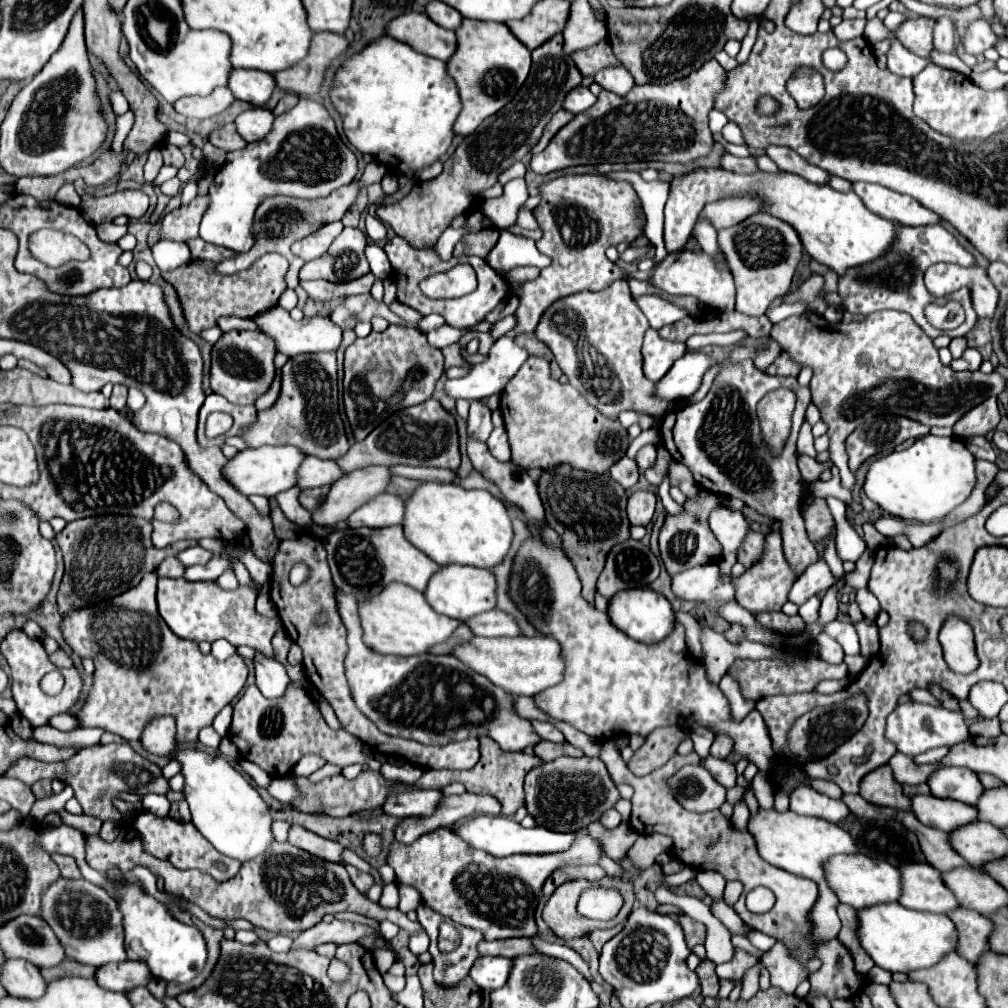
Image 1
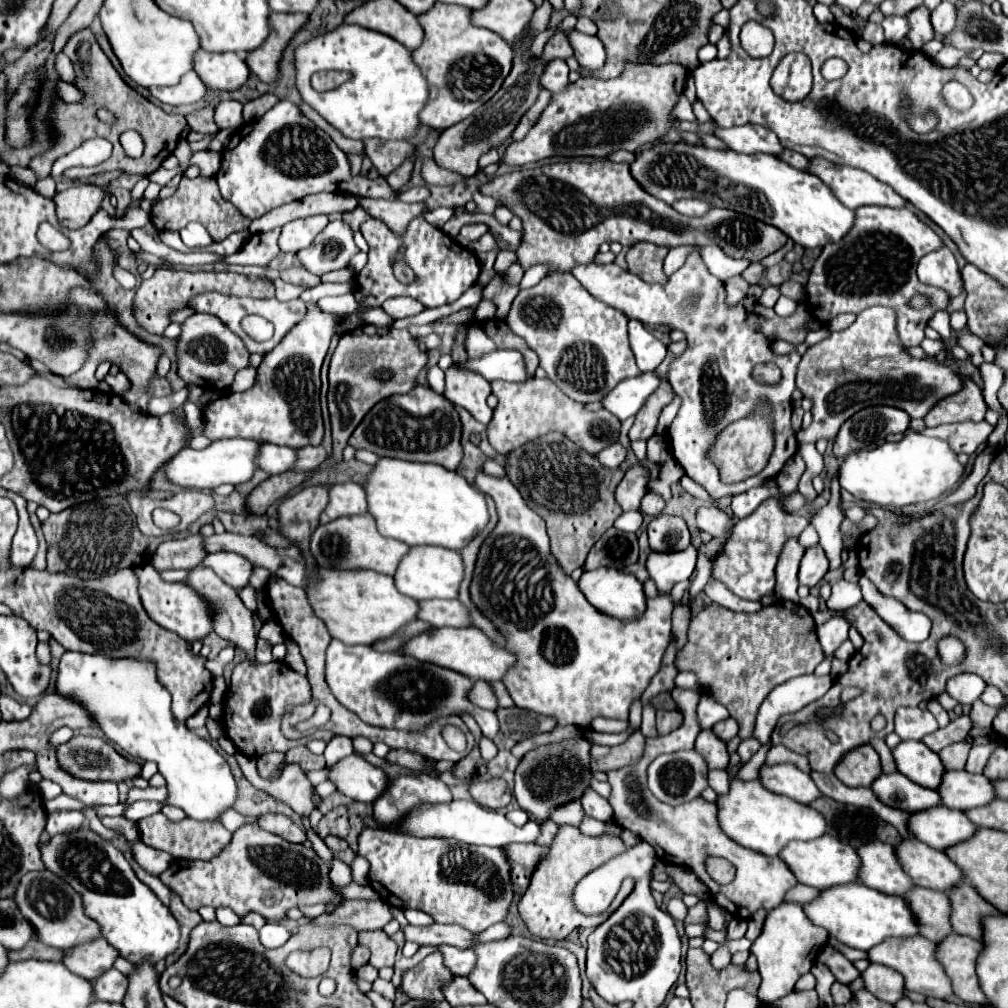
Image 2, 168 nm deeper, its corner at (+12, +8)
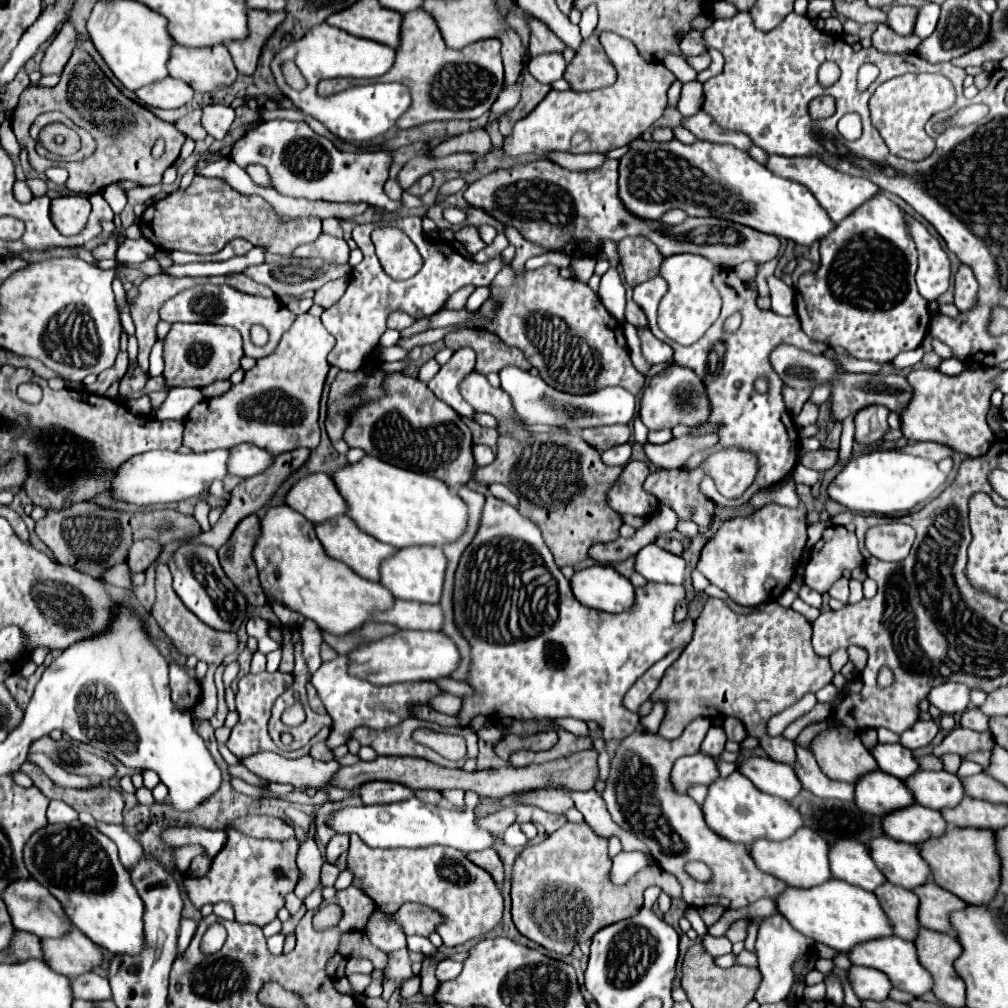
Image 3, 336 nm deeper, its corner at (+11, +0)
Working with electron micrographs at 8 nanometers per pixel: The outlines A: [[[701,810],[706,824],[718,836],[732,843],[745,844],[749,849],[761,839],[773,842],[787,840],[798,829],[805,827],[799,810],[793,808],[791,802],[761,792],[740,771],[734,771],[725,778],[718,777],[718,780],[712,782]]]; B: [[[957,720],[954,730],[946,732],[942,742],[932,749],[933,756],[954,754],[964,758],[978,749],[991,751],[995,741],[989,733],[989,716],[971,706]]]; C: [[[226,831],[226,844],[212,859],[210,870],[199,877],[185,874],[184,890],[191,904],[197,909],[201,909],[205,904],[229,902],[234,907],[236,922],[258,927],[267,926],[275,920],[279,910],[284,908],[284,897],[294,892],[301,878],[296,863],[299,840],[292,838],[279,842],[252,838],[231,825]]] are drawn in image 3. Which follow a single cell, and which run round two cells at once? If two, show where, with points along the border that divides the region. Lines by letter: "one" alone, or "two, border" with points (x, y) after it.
A: one
B: two, border (958, 724), (982, 732), (988, 732)
C: one

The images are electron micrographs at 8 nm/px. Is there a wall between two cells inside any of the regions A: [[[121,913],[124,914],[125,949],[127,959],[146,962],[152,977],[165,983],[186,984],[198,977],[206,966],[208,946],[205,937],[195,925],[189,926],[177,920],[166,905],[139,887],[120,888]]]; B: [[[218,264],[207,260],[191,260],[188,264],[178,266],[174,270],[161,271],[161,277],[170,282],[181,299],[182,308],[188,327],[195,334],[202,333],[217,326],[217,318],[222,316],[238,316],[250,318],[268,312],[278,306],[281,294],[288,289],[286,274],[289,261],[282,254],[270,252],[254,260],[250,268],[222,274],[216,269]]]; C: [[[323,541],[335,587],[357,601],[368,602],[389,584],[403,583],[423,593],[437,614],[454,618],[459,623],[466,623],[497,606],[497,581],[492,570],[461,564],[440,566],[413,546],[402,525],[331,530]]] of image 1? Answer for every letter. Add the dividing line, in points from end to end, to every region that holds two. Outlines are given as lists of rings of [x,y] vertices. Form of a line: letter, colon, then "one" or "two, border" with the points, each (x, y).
A: one
B: one
C: two, border (440, 566), (428, 580), (423, 592)

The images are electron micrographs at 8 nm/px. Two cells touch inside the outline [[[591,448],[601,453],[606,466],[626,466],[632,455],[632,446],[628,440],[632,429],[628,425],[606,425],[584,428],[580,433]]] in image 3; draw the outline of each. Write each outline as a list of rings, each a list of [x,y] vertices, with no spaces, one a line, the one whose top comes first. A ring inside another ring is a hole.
[[[606,425],[584,428],[580,433],[591,448],[598,453],[605,452],[614,446],[628,443],[632,435],[632,429],[628,425]]]
[[[629,443],[620,444],[601,452],[601,460],[606,466],[626,466],[632,455],[632,446]]]

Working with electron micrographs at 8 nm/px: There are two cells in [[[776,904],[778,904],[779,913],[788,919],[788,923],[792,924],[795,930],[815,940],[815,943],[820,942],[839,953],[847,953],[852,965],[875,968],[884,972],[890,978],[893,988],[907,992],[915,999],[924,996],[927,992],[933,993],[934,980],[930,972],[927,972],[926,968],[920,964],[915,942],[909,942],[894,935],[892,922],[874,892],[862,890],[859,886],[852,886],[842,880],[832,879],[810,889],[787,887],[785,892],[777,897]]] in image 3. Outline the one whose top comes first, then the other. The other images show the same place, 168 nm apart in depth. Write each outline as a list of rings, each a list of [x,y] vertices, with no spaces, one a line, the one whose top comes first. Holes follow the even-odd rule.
[[[832,879],[810,889],[787,887],[776,899],[778,911],[788,919],[795,930],[815,943],[826,944],[839,953],[851,952],[859,944],[870,940],[887,939],[894,935],[890,918],[874,892],[862,890],[842,880]]]
[[[899,936],[870,940],[870,942],[856,946],[847,953],[847,956],[852,965],[875,968],[875,970],[884,972],[890,978],[893,988],[911,994],[915,999],[924,996],[927,992],[933,993],[934,980],[930,972],[927,972],[926,968],[920,964],[915,942],[909,942]]]

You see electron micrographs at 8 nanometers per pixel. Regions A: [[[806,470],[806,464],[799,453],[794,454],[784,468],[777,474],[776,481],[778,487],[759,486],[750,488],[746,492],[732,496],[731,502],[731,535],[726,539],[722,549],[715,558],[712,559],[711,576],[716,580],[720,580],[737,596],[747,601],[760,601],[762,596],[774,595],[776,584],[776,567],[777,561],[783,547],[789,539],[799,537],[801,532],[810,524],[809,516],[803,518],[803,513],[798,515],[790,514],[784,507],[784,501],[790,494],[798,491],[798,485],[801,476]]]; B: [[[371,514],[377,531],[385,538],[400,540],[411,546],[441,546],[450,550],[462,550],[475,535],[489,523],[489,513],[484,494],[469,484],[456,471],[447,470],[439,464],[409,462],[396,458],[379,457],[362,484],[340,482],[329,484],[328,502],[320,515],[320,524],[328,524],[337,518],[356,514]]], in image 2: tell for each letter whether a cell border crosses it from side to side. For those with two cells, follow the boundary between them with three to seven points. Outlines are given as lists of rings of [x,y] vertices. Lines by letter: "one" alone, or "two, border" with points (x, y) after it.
A: two, border (778, 486), (778, 496), (764, 499), (750, 513), (731, 526)
B: two, border (362, 485), (366, 495), (368, 512)

